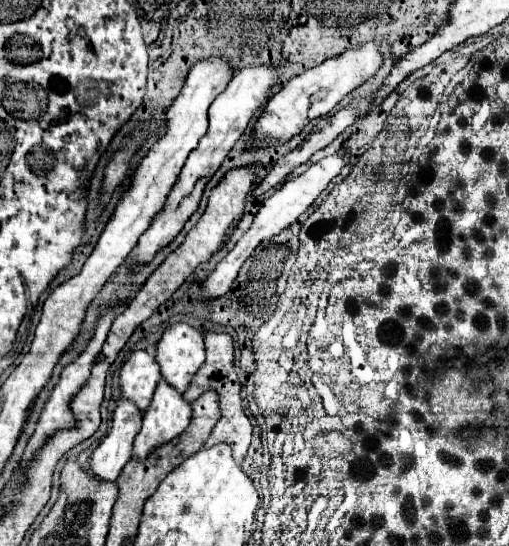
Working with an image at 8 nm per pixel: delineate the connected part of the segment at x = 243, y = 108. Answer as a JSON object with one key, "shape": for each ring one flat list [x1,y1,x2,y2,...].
{"shape":[[253,65,253,67,245,67,241,73,233,75,233,79,229,81,227,89,211,103,211,107,209,107,209,129,207,129,207,133,203,135,203,139,199,141,199,145,187,157,185,165,181,169,181,175,179,175,177,183,173,185,171,193,167,197,165,207,155,215,151,227,139,237,139,243,129,253,129,257,125,261,127,267,151,263,151,259,155,257,155,253,161,251,163,247,167,247,179,235,179,231,183,229,183,225,197,211,207,181,215,175,215,171,219,169,219,165,227,157,229,149,245,133,245,129,247,129,253,113,261,107,261,103,267,101,267,93,277,83,277,77,279,77,279,73,277,73,277,67,273,67,273,65,259,65,259,67]]}

